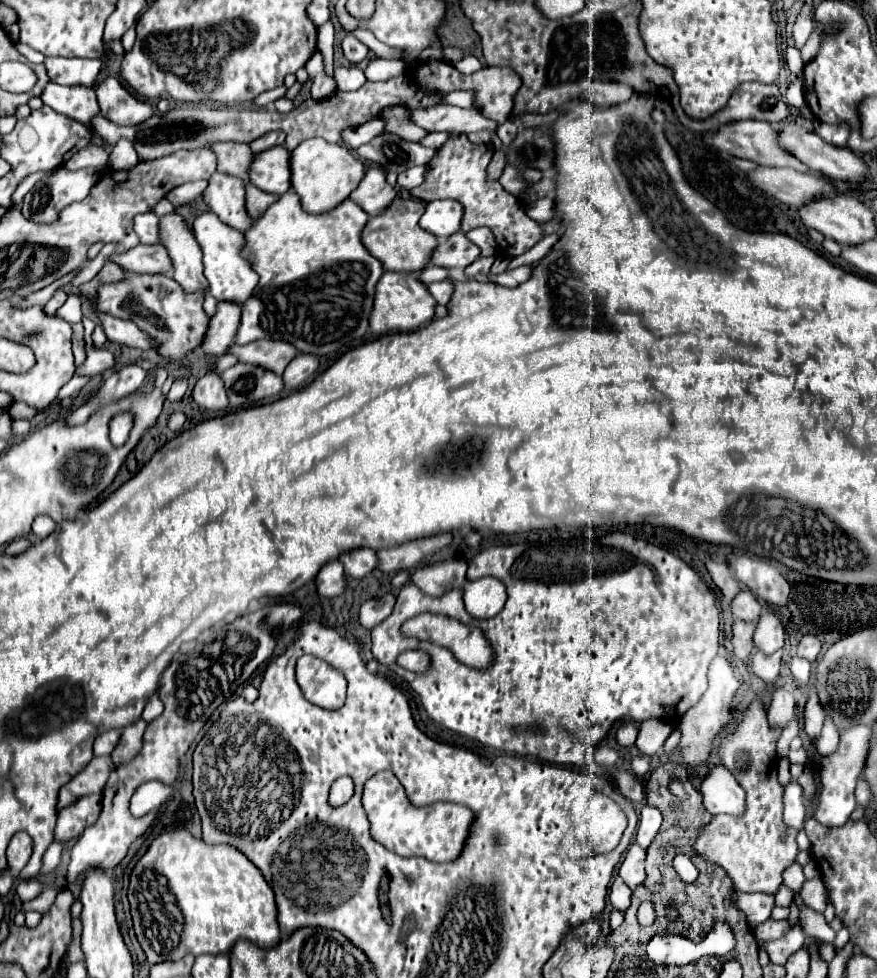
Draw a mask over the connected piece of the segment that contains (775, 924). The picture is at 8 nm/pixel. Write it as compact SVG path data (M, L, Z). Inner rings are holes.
M767 919L763 921L753 933L759 941L773 941L773 939L781 939L785 937L787 933L791 931L791 925L789 925L789 919Z

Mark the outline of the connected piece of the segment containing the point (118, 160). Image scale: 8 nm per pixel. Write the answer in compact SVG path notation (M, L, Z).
M121 139L111 151L111 157L109 157L111 169L123 171L123 169L129 169L129 167L133 167L137 163L139 163L139 159L137 159L137 153L135 153L133 145L129 145L125 139Z

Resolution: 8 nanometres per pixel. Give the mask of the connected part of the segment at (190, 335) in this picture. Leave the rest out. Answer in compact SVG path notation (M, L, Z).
M137 273L127 275L125 279L115 283L101 283L97 287L95 309L117 319L133 321L155 343L155 351L163 359L163 363L171 365L173 361L181 361L187 353L193 353L197 347L201 347L207 335L211 317L203 309L203 297L203 289L185 293L181 285L177 285L177 281L169 275Z

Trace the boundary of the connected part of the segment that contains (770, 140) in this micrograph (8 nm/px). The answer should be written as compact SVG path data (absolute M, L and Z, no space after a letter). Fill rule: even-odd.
M731 121L731 123L723 123L719 125L717 131L711 133L699 133L701 139L713 147L719 149L723 153L729 153L733 157L741 157L741 159L749 159L757 165L769 165L769 167L793 167L797 171L807 171L805 165L801 165L793 155L785 153L779 145L777 145L777 131L767 123L767 121Z

